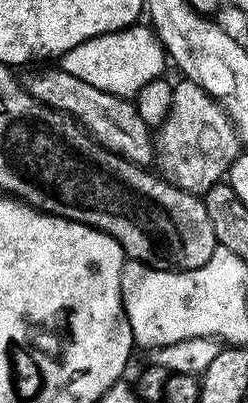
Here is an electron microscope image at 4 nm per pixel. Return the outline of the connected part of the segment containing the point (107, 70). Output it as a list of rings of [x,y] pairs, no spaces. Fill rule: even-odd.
[[[133,26],[122,32],[112,32],[97,40],[88,40],[82,46],[70,50],[62,57],[63,71],[74,74],[95,88],[100,88],[111,96],[134,98],[150,82],[165,75],[166,53],[159,36],[151,27]]]

